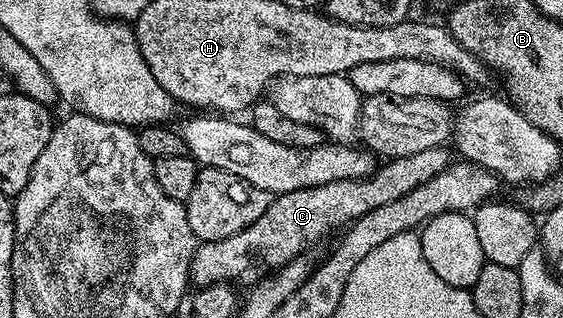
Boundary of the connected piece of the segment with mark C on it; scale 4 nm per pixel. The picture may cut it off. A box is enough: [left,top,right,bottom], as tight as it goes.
[189,145,450,287]

